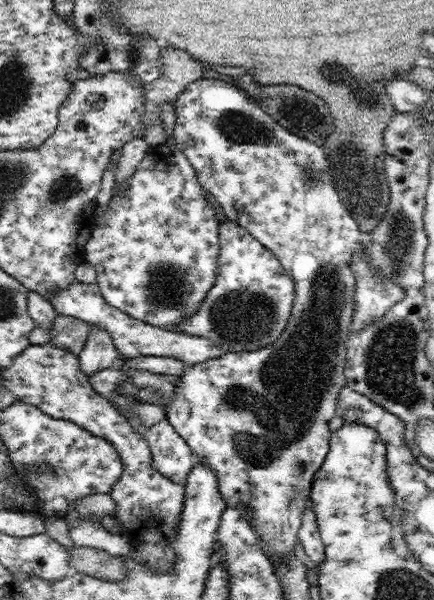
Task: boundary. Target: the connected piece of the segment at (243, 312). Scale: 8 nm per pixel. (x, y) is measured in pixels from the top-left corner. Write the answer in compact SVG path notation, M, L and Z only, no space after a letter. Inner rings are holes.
M221 219L218 226L218 239L219 275L215 278L215 284L203 300L203 304L199 306L199 312L193 316L187 316L175 331L209 337L213 343L221 345L221 351L224 353L252 351L269 346L281 336L290 321L295 294L293 279L283 269L278 258L252 234L249 234L247 229L237 223Z

